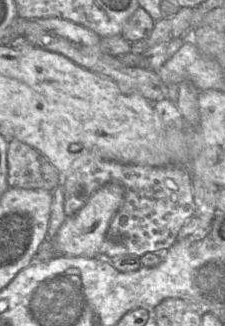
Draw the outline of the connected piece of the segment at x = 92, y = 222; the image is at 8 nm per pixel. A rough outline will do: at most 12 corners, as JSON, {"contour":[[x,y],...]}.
{"contour":[[107,183],[52,241],[58,255],[100,257],[124,189]]}

